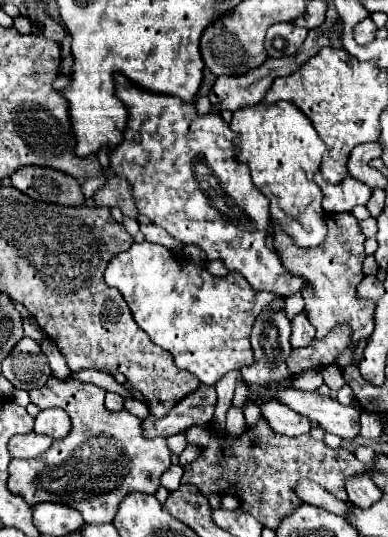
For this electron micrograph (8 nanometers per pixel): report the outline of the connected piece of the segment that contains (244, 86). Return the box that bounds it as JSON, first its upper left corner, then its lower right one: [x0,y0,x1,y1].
[209,29,331,111]

